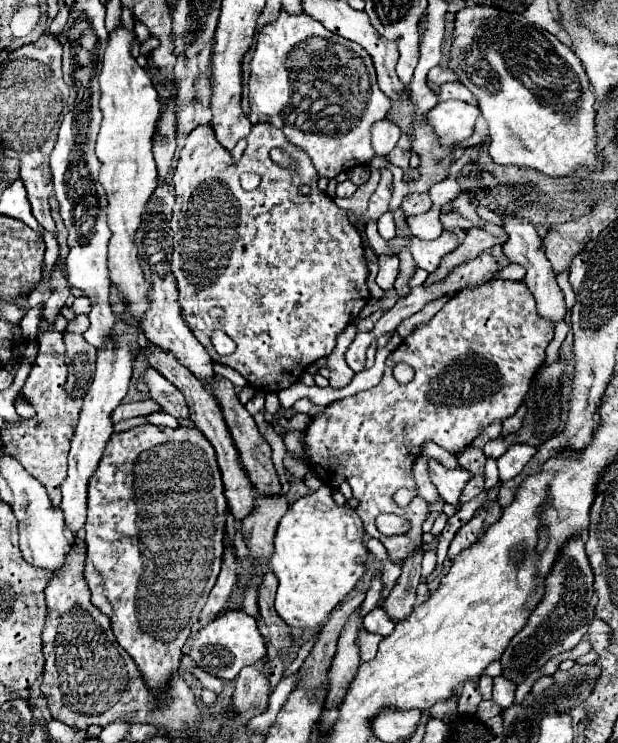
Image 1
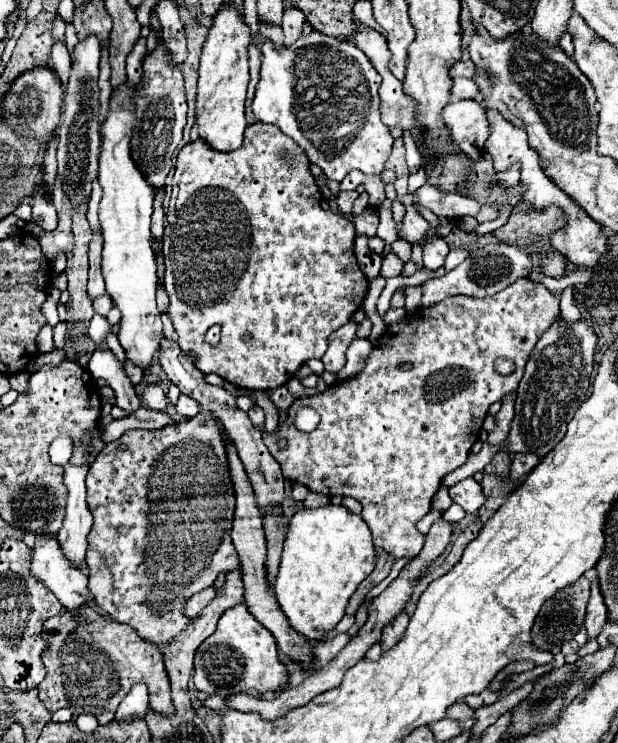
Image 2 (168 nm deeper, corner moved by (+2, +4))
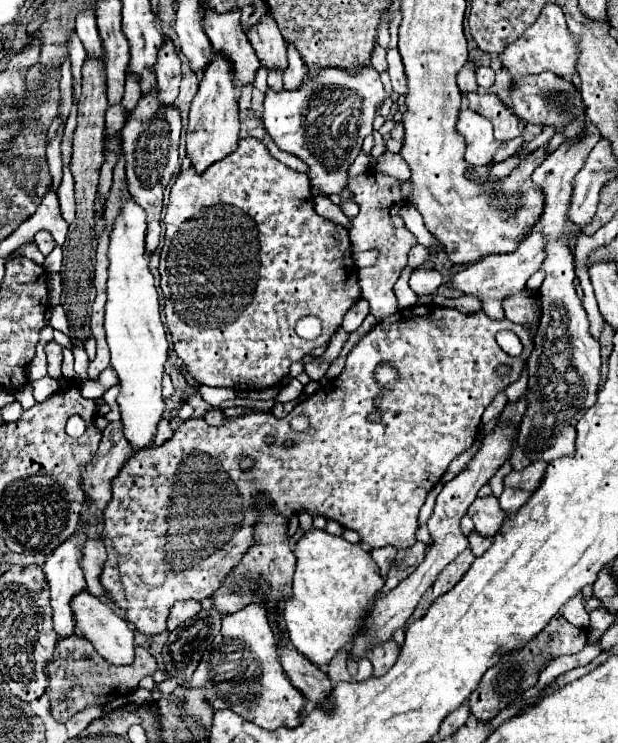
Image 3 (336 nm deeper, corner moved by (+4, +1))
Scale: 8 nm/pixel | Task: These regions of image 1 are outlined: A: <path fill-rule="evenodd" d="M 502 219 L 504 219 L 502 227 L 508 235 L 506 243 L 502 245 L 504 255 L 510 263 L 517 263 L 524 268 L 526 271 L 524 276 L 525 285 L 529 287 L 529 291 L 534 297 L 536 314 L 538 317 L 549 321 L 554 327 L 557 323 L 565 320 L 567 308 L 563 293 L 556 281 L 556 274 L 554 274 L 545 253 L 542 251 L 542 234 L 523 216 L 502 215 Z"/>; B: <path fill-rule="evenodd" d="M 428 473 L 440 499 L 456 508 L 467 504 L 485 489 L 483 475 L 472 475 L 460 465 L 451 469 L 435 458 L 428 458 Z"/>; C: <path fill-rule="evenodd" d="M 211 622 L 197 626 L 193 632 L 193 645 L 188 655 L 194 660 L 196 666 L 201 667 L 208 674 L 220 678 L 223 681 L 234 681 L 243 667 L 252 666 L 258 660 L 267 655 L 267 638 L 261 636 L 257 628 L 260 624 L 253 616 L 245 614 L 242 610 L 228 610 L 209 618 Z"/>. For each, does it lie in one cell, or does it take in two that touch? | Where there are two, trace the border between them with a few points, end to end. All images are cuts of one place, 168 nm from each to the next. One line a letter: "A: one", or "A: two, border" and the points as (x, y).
A: one
B: two, border (472, 475), (460, 491), (457, 503), (459, 505)
C: one

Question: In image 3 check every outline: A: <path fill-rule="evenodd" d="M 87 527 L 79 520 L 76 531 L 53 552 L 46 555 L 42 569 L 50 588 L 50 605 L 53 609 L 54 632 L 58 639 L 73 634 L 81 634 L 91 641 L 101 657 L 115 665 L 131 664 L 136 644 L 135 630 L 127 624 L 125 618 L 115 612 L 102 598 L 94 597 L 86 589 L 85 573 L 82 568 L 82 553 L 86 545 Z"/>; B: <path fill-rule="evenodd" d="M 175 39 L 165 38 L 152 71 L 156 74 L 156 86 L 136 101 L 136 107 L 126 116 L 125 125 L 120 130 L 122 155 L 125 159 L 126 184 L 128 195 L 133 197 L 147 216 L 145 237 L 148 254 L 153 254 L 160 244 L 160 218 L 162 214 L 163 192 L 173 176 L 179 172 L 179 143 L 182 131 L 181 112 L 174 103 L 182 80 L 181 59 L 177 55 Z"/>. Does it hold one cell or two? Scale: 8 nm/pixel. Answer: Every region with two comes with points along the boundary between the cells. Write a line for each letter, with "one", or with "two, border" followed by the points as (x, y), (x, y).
A: two, border (85, 588), (77, 592), (69, 602), (71, 618), (76, 633)
B: two, border (157, 86), (157, 98), (163, 104), (173, 104)

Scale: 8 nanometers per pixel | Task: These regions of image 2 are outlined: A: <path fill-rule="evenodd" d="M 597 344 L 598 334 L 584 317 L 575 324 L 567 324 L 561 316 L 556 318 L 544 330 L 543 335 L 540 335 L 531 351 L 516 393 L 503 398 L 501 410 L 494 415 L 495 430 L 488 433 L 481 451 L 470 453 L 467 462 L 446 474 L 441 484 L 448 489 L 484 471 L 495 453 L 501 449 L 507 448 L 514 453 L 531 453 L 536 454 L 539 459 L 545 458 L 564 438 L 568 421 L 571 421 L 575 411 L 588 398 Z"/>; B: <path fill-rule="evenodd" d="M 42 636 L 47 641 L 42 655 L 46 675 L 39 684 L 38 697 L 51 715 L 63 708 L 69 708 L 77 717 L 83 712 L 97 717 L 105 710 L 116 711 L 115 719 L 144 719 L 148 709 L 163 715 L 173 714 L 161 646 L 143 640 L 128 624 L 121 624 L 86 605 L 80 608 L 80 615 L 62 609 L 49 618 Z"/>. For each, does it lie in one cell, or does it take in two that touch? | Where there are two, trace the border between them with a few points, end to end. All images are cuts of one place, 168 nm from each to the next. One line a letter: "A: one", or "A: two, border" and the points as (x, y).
A: two, border (516, 393), (513, 405), (514, 415), (506, 437), (496, 445), (485, 443)
B: two, border (150, 708), (147, 687), (139, 681), (122, 698), (116, 710)

